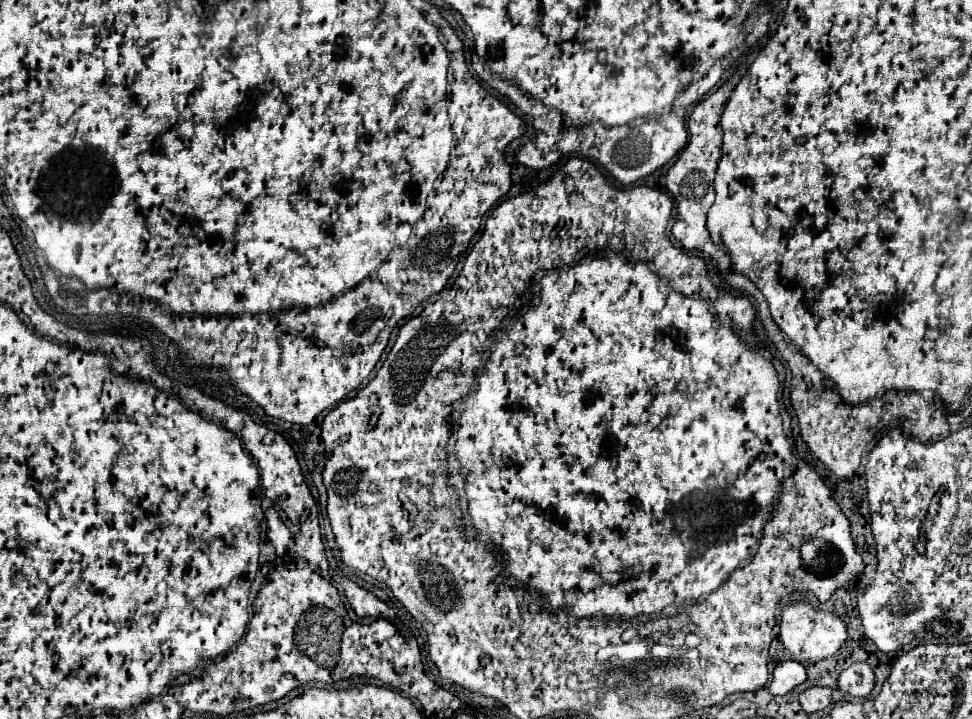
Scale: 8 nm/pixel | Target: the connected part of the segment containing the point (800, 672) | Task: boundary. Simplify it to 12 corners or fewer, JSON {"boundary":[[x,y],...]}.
{"boundary":[[779,661],[769,691],[785,695],[807,679],[797,661]]}

